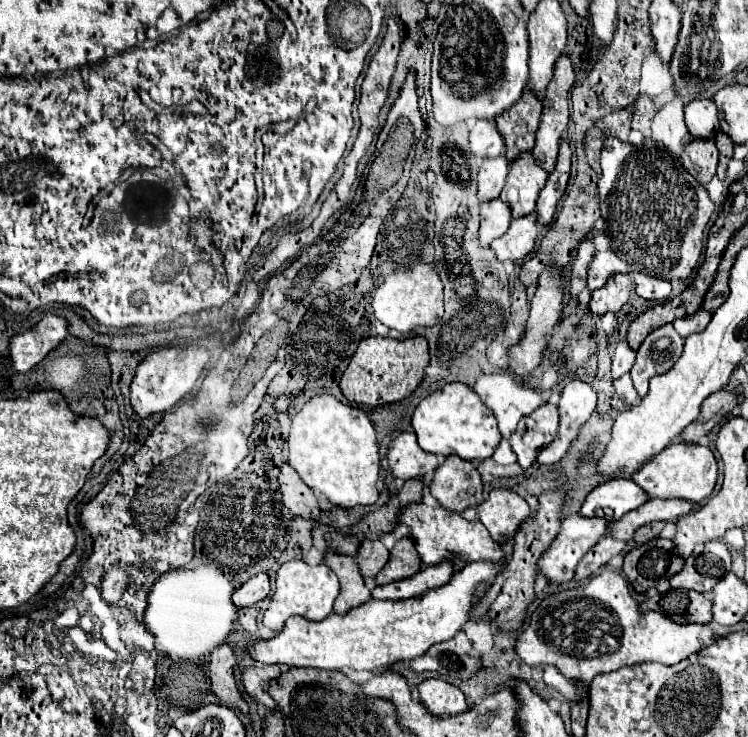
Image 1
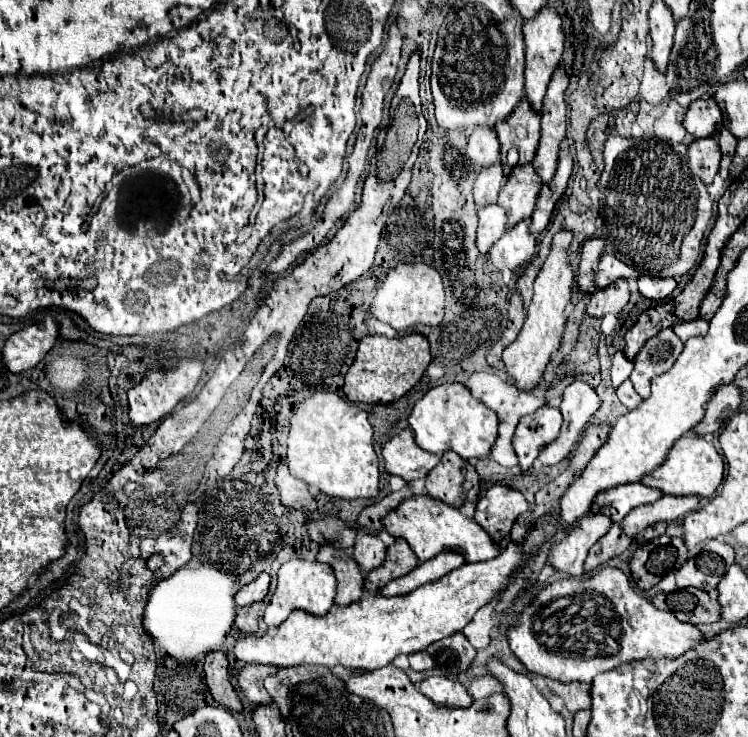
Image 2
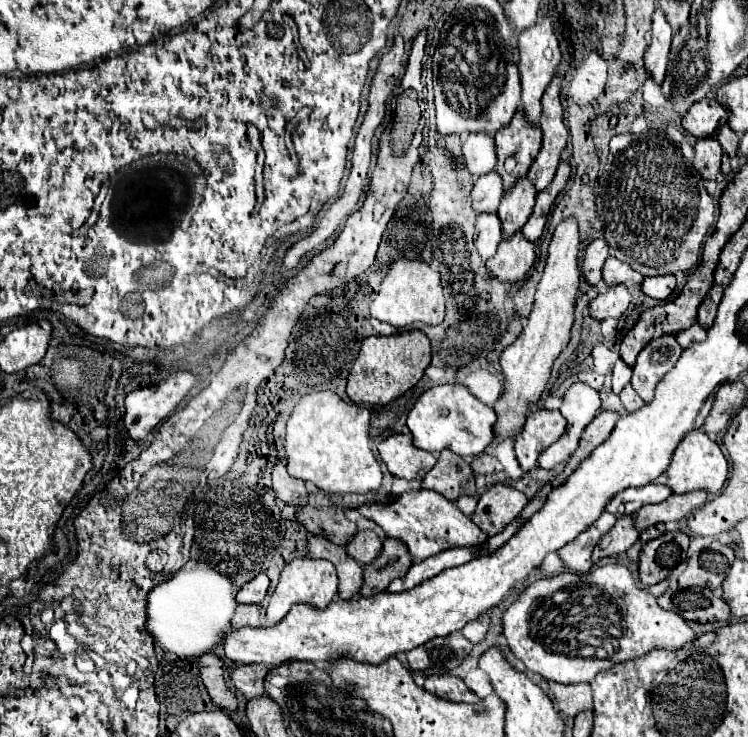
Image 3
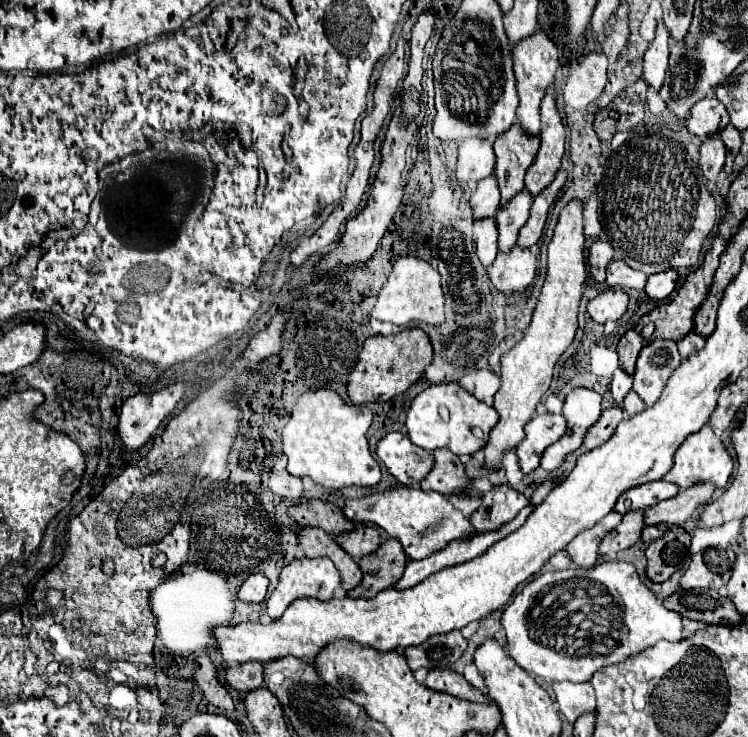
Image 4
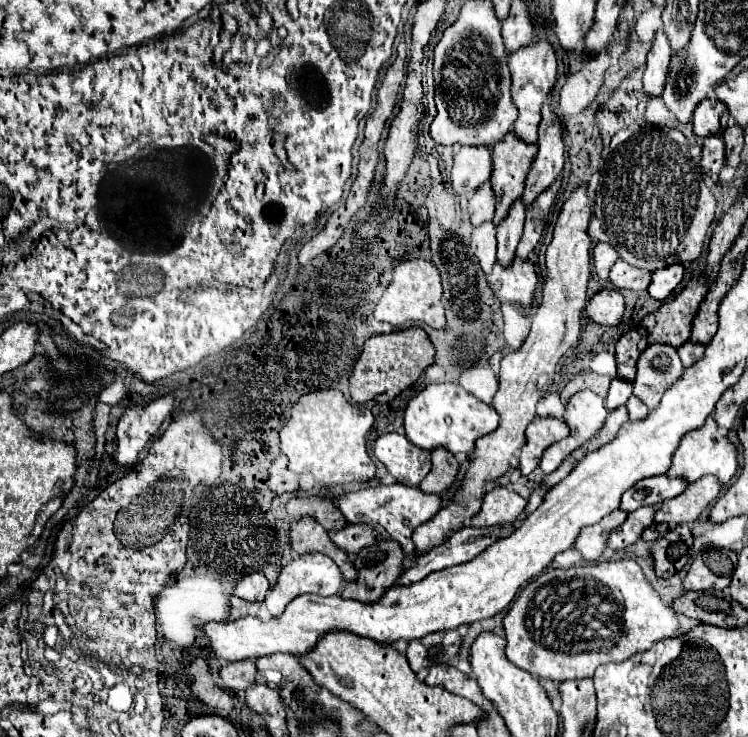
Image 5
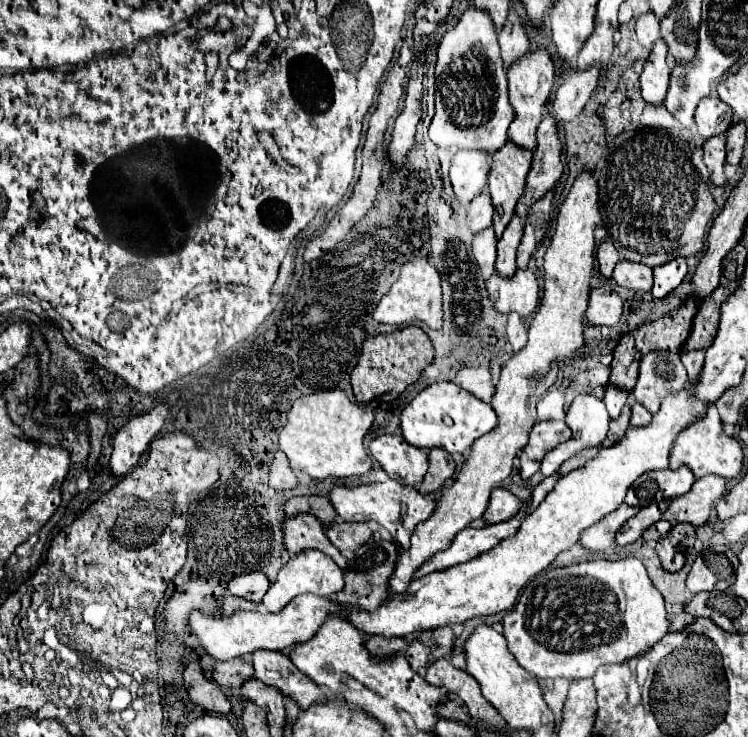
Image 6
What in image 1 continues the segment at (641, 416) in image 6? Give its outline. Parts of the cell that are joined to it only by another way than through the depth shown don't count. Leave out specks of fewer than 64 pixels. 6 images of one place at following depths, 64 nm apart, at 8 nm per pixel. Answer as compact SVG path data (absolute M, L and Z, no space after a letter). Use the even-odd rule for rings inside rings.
M624 374L624 376L620 376L618 380L614 380L614 388L616 388L618 396L620 396L626 404L638 404L638 402L640 402L640 396L636 394L636 390L634 390L634 386L632 386L630 374Z

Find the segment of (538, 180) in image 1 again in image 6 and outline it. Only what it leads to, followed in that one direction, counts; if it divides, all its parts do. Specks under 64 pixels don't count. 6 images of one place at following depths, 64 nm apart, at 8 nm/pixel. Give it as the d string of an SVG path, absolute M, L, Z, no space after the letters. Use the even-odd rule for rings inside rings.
M518 214L512 216L508 226L504 228L502 236L498 238L498 258L496 258L496 272L504 276L512 276L516 270L516 248L522 240L522 220Z

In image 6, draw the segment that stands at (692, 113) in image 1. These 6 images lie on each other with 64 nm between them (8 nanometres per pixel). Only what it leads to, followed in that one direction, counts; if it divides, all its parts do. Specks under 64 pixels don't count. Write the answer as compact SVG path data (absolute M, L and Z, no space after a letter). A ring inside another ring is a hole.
M704 98L696 108L696 126L702 138L724 134L732 124L732 108L720 98Z

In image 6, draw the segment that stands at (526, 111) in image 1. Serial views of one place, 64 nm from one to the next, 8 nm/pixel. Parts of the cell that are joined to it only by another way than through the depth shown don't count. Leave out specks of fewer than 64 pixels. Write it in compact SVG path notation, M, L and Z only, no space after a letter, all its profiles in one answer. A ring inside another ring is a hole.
M504 144L504 148L492 154L492 168L490 168L490 194L494 204L494 232L500 236L502 228L514 214L516 202L524 192L526 174L530 170L532 152L524 150L516 144Z

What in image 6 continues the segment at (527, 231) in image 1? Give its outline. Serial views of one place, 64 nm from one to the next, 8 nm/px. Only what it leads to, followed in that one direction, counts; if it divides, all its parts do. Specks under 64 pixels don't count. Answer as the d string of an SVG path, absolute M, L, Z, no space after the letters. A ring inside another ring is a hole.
M530 268L516 272L510 278L498 272L486 280L490 300L498 312L518 312L520 316L530 316L538 304L538 280Z

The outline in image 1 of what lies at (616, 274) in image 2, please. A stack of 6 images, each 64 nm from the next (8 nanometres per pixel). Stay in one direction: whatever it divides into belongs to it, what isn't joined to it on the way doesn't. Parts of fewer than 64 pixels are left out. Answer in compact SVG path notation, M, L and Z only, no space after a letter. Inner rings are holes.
M612 250L606 252L596 252L590 266L588 266L588 290L596 290L602 288L608 280L608 276L612 276L612 272L628 272L628 264L624 260L620 260Z

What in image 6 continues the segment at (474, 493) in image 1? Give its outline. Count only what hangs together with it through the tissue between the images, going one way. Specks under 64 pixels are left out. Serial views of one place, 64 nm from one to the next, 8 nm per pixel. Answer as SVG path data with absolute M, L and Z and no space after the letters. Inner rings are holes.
M432 448L428 458L430 458L430 468L418 488L418 492L422 494L434 494L446 480L454 476L456 470L456 462L448 452L444 452L444 448Z

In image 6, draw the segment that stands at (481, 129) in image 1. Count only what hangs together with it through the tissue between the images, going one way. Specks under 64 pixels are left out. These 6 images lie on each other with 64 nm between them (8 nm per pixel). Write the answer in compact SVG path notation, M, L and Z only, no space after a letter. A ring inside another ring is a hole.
M458 150L452 158L450 180L462 204L470 204L488 182L490 154L482 150Z

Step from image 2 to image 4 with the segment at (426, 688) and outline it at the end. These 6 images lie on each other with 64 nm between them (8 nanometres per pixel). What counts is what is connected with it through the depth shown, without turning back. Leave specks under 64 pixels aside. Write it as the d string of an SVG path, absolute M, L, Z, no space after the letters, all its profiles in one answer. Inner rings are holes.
M432 670L426 678L426 686L430 690L438 690L468 702L488 702L480 690L476 690L474 686L470 686L462 674L450 672L450 670Z

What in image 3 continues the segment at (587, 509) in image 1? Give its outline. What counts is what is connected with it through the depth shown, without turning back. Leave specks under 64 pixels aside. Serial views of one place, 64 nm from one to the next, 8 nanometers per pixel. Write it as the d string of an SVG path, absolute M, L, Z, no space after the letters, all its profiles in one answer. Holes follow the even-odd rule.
M646 484L640 488L626 488L622 492L618 492L608 504L606 504L606 512L614 514L614 516L626 516L632 512L638 512L640 506L646 504L656 504L666 500L672 494L670 488L658 486L658 484Z

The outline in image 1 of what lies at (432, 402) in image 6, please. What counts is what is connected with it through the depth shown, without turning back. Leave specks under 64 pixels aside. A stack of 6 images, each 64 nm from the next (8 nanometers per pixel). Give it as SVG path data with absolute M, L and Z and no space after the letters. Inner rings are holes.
M460 382L446 384L424 398L414 410L412 426L416 430L420 448L438 456L456 454L464 460L486 460L494 454L496 446L502 440L492 412L488 412L484 402L470 386Z

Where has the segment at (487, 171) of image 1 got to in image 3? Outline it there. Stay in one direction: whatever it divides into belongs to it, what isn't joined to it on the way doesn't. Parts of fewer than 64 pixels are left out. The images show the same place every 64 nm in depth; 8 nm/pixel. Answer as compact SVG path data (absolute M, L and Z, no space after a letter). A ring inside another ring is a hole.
M496 170L482 174L472 188L472 208L480 212L496 212L502 196L502 178Z

